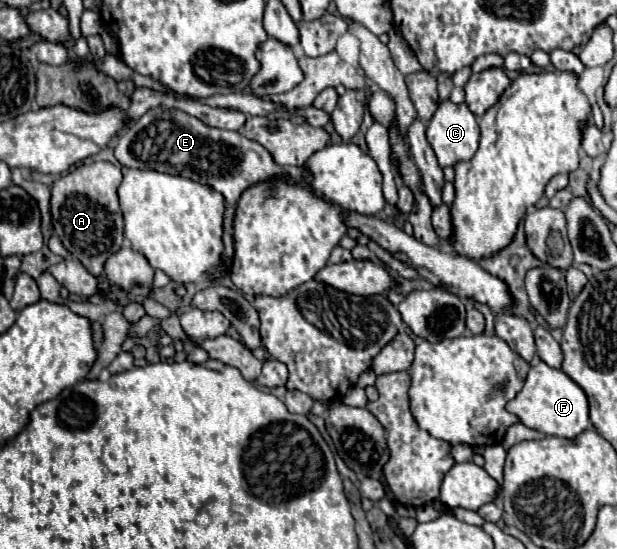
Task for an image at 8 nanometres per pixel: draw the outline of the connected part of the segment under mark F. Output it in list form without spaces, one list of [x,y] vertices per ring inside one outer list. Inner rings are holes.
[[[538,361],[530,367],[524,387],[512,401],[508,401],[506,409],[514,413],[520,419],[520,423],[524,423],[530,429],[566,439],[574,439],[590,425],[588,399],[584,391],[564,371],[552,369],[544,361]]]

